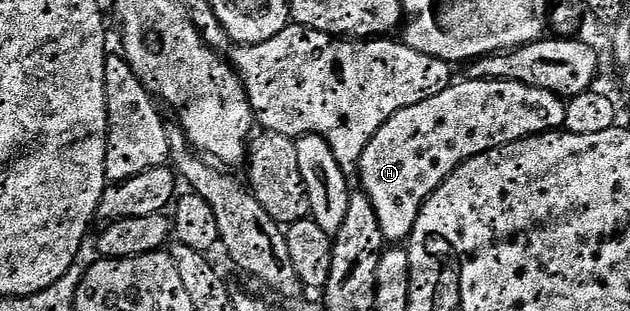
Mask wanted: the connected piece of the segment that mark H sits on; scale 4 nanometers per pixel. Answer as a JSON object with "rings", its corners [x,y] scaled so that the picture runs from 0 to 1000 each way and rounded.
{"rings":[[[751,248],[748,260],[749,264],[719,260],[716,277],[708,280],[705,289],[697,289],[689,309],[683,309],[663,334],[651,334],[648,347],[638,347],[632,360],[625,360],[625,373],[619,373],[619,386],[613,386],[613,392],[606,399],[606,412],[600,412],[600,424],[594,424],[594,437],[587,457],[581,463],[581,476],[571,502],[571,531],[568,537],[568,576],[571,572],[570,608],[587,643],[587,656],[594,656],[594,695],[600,701],[600,733],[606,740],[611,781],[635,785],[654,756],[654,736],[663,707],[667,675],[673,666],[673,650],[732,534],[732,527],[735,527],[735,521],[744,521],[744,514],[763,492],[763,486],[776,466],[775,431],[786,424],[787,389],[790,389],[794,376],[806,379],[806,437],[803,437],[806,457],[827,457],[830,444],[846,444],[851,431],[883,424],[895,402],[895,347],[898,328],[897,318],[890,315],[886,302],[875,302],[860,283],[848,283],[841,270],[805,264],[803,257],[790,257],[789,251]]]}

